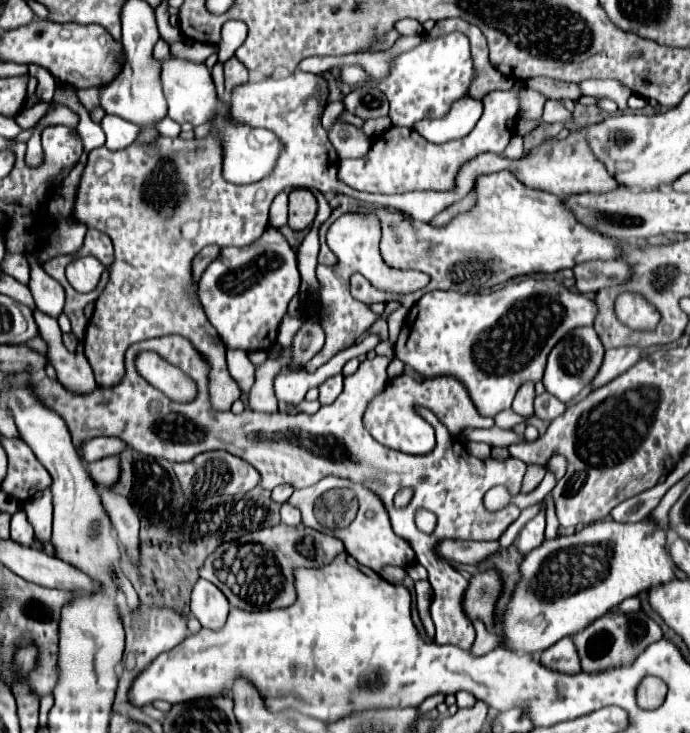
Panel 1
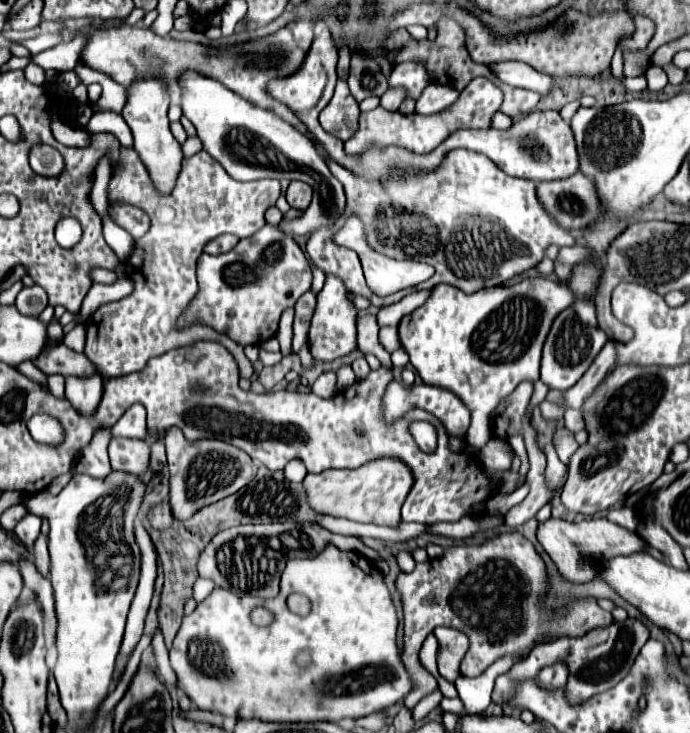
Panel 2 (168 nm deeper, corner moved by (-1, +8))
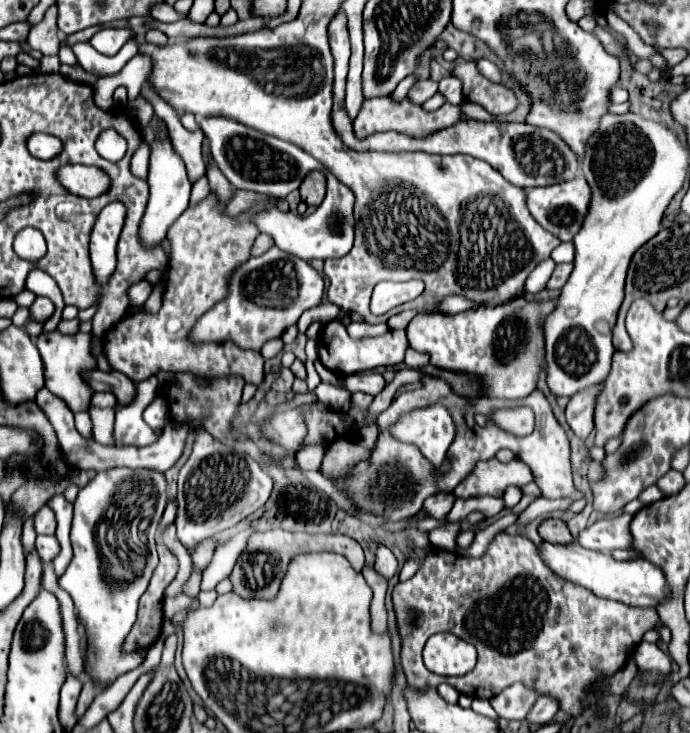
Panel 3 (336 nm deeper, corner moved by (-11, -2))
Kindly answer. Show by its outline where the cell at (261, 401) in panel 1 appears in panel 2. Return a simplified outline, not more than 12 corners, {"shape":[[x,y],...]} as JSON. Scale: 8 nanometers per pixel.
{"shape":[[306,292],[294,306],[294,354],[306,342],[316,296]]}

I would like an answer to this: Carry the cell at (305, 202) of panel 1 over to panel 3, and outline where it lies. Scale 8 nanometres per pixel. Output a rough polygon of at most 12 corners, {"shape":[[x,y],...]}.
{"shape":[[310,172],[300,186],[302,202],[320,206],[324,176]]}

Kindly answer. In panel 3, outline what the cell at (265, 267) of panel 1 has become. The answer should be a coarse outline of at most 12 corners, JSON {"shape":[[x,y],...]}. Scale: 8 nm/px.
{"shape":[[272,246],[240,264],[188,342],[260,350],[324,278]]}

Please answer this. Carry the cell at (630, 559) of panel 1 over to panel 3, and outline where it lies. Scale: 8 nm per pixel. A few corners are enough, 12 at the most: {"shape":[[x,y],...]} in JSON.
{"shape":[[544,520],[538,528],[544,542],[574,544],[562,520]]}

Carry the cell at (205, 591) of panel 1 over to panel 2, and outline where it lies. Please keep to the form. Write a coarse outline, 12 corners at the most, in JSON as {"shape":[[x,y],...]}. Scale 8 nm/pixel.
{"shape":[[198,578],[194,598],[202,602],[214,590],[214,582]]}

